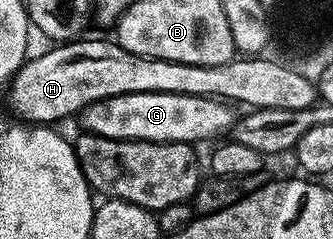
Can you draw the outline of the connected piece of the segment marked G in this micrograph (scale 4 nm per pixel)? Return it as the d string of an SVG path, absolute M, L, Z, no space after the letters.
M129 93L101 99L83 108L81 120L88 132L114 139L136 139L150 143L189 143L226 136L235 125L237 111L230 102L177 93Z

